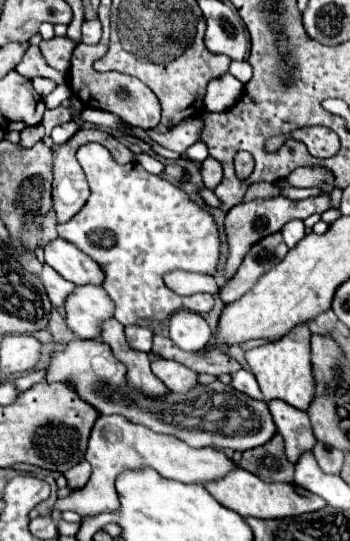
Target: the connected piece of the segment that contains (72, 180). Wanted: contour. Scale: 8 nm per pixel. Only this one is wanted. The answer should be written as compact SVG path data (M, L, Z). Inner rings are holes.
M81 128L69 142L65 142L63 146L55 146L53 148L55 150L55 160L53 160L53 176L55 176L53 178L53 210L57 214L57 222L67 222L73 214L77 214L83 208L83 204L89 198L89 184L85 180L83 168L79 166L79 162L75 158L77 148L81 144L85 144L85 142L99 142L99 144L105 144L105 148L113 148L113 158L117 162L121 162L121 164L135 160L135 154L127 146L123 146L117 138L113 138L111 134L107 134L107 132L103 132L103 130L97 128L89 130Z

